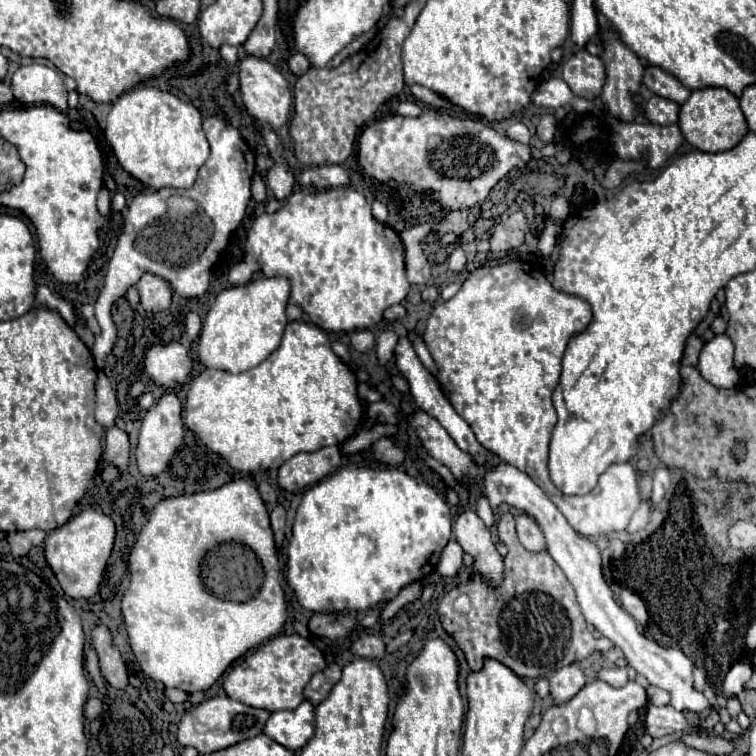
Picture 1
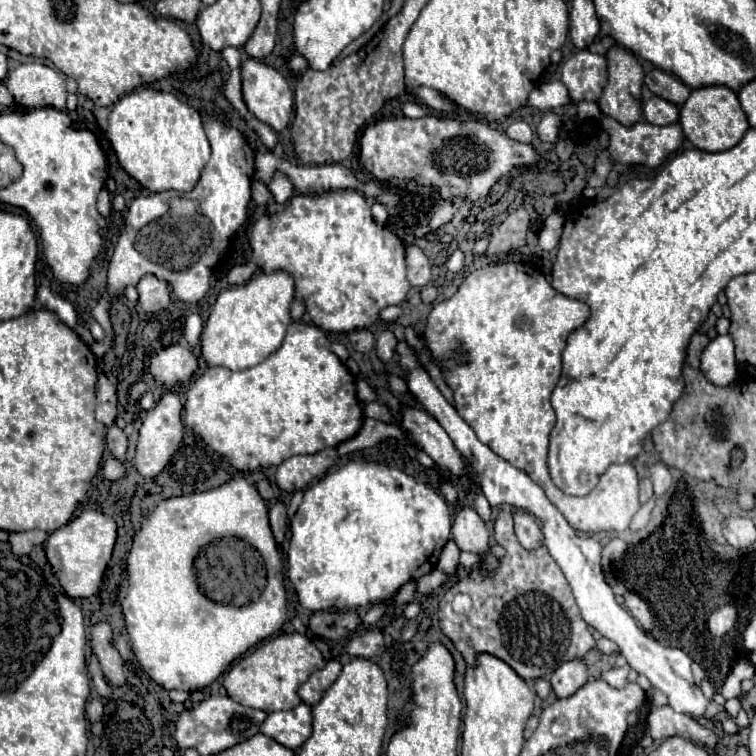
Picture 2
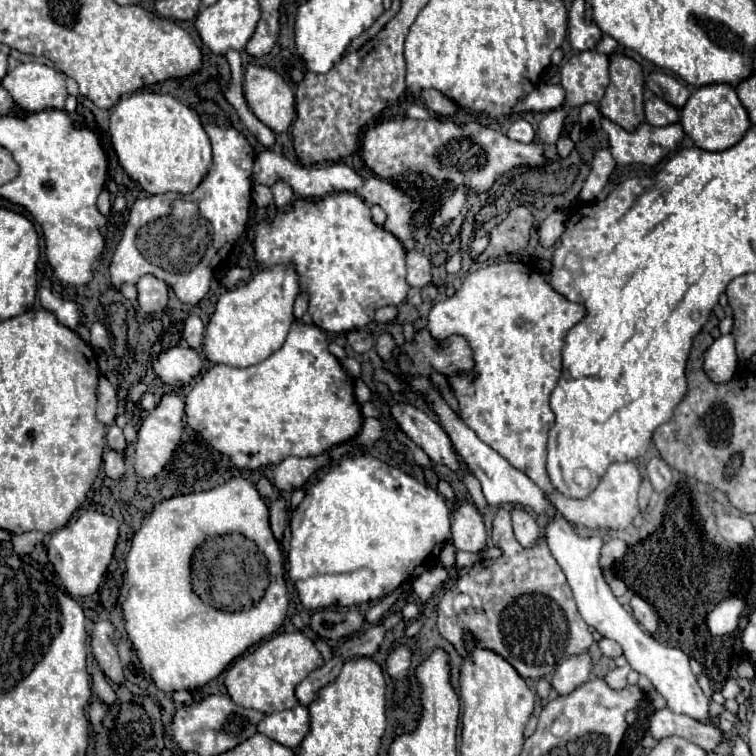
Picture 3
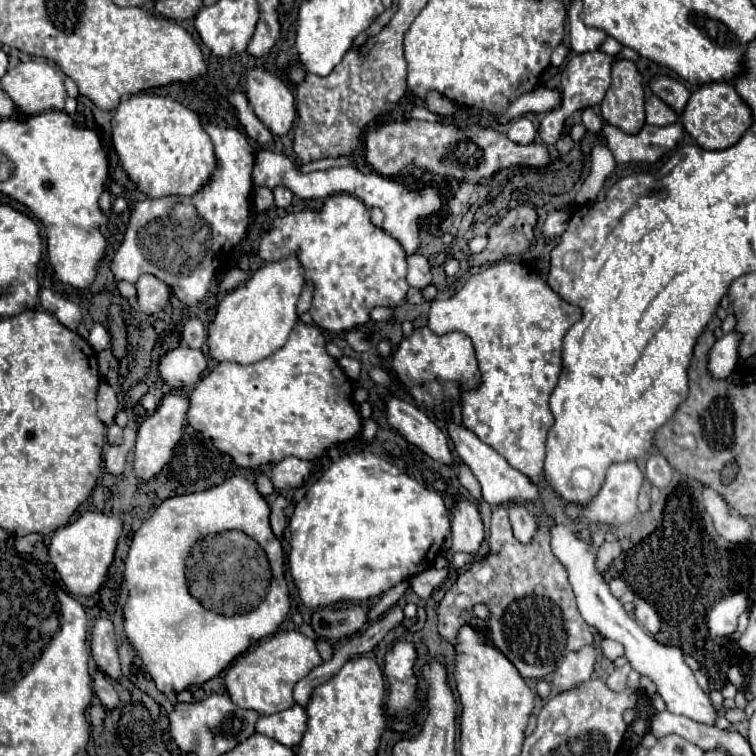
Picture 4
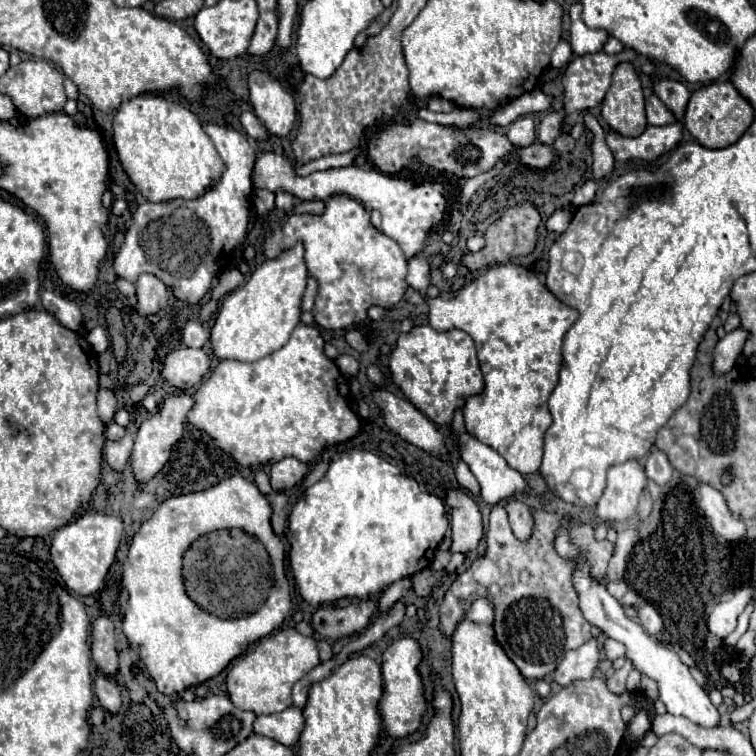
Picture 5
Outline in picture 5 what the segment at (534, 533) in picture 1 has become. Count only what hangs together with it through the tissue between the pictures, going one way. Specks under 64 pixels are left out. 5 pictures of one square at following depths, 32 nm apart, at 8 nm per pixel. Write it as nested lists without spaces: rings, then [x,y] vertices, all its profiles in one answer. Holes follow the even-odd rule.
[[[508,500],[506,502],[506,512],[514,530],[514,536],[522,542],[526,542],[532,532],[534,532],[534,518],[530,508],[522,500]]]

